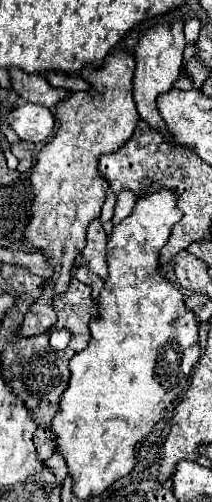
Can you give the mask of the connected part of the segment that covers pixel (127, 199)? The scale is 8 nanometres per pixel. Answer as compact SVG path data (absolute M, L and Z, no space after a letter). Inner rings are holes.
M120 193L120 197L116 197L116 201L118 203L114 207L114 217L112 217L114 223L118 223L118 221L122 221L124 217L130 215L130 211L134 207L134 201L136 201L136 195L134 193Z

